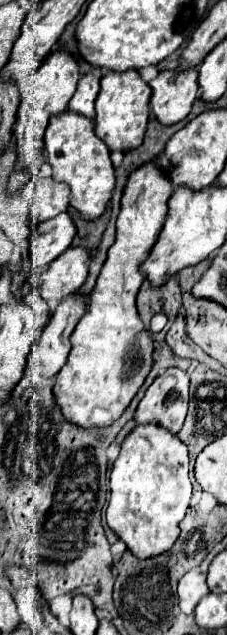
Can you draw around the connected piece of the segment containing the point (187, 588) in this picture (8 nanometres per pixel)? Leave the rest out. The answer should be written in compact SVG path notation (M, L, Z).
M187 572L179 580L179 608L183 610L183 614L193 614L199 600L207 594L209 594L209 588L203 572Z

